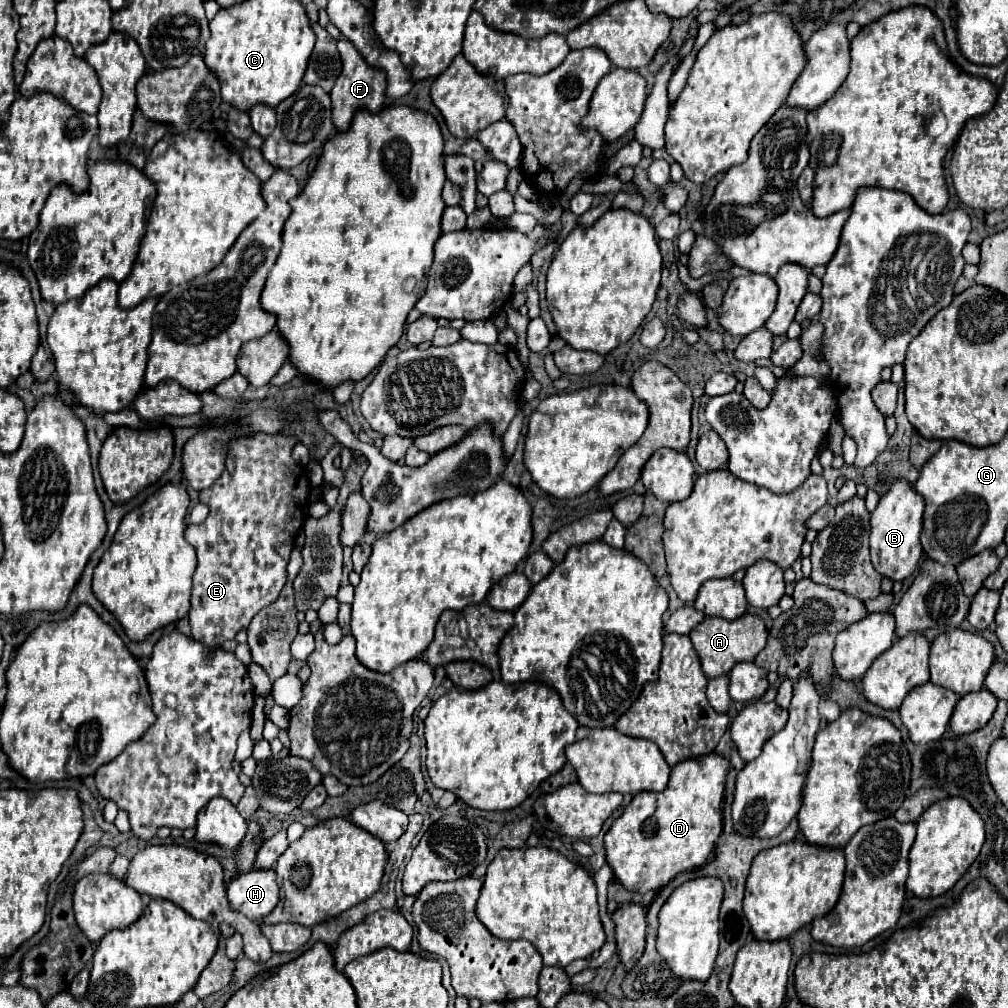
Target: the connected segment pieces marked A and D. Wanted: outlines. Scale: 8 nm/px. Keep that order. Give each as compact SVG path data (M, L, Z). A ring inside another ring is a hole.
M744 614L738 620L722 620L718 616L708 616L704 618L702 626L696 626L690 632L690 640L700 656L702 662L702 670L708 678L718 678L722 674L730 674L730 670L738 664L738 662L752 662L756 658L756 654L766 646L766 638L768 638L768 630L764 626L764 620L756 614Z
M704 754L702 758L692 758L686 762L678 762L672 768L670 782L662 794L636 794L632 802L626 806L624 814L612 822L610 830L604 836L606 846L606 862L612 868L616 880L630 892L650 892L660 890L680 872L702 866L714 844L722 832L722 798L724 798L724 782L728 774L728 760L720 754Z

